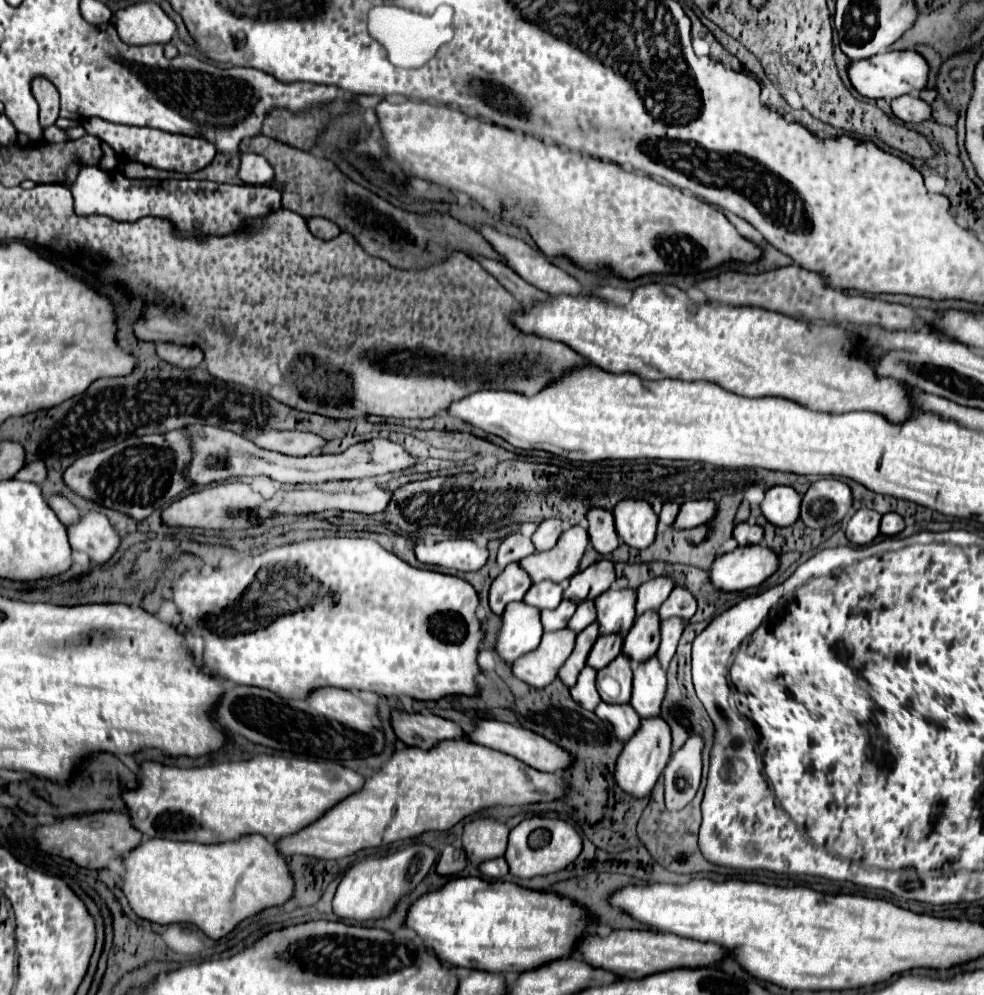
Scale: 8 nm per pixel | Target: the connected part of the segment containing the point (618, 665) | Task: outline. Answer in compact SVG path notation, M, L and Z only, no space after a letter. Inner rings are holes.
M618 655L608 667L598 671L596 677L596 687L598 693L602 697L604 703L628 703L630 701L630 691L632 691L632 669L630 669L630 661L624 655ZM604 681L612 681L614 683L614 693L608 695L602 687Z

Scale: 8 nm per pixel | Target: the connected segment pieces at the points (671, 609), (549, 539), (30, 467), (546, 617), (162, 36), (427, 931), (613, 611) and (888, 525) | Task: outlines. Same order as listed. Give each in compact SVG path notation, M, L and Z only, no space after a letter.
M674 587L668 601L664 601L664 605L658 611L662 619L670 619L670 617L690 619L694 613L696 613L696 599L690 595L688 589L682 587Z
M548 519L548 521L542 521L538 525L536 533L532 535L532 543L534 543L536 551L548 551L556 545L560 535L562 535L562 521L560 519Z
M32 461L32 463L24 465L24 467L16 473L18 479L22 479L22 481L32 481L32 483L42 483L42 481L46 479L46 475L48 475L48 471L46 471L46 467L44 467L44 461Z
M562 601L556 609L548 611L544 609L542 611L542 625L544 625L544 631L558 631L558 629L564 629L570 621L570 617L574 615L576 611L576 603L572 601Z
M140 1L118 9L112 15L118 35L128 45L162 43L166 45L176 33L176 23L154 1Z
M454 877L444 887L426 891L408 909L404 927L416 931L416 935L426 943L426 947L446 965L480 969L492 973L522 973L524 969L534 969L534 965L572 955L572 945L582 935L588 917L586 911L572 901L544 893L524 889L514 883L504 881L484 881L478 877Z
M608 589L596 601L600 635L626 635L634 625L636 593L632 589Z
M886 513L882 515L882 523L880 523L880 533L894 537L904 529L904 519L898 513Z

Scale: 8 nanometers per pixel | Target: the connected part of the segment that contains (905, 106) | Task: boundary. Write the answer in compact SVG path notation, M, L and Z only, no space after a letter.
M902 95L892 101L892 111L904 123L924 123L932 119L932 105L920 97Z

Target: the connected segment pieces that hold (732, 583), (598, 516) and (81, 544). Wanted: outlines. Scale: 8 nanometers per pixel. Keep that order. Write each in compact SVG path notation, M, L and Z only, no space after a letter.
M748 545L716 557L708 577L718 591L744 591L766 581L776 569L776 553L762 545Z
M592 509L588 513L588 523L590 523L590 527L588 527L590 543L592 543L592 547L598 553L608 555L620 545L618 533L614 529L614 517L612 517L610 511L606 511L606 509Z
M82 511L78 521L66 529L70 547L88 553L88 557L96 563L106 563L120 543L120 537L108 517L98 511Z

